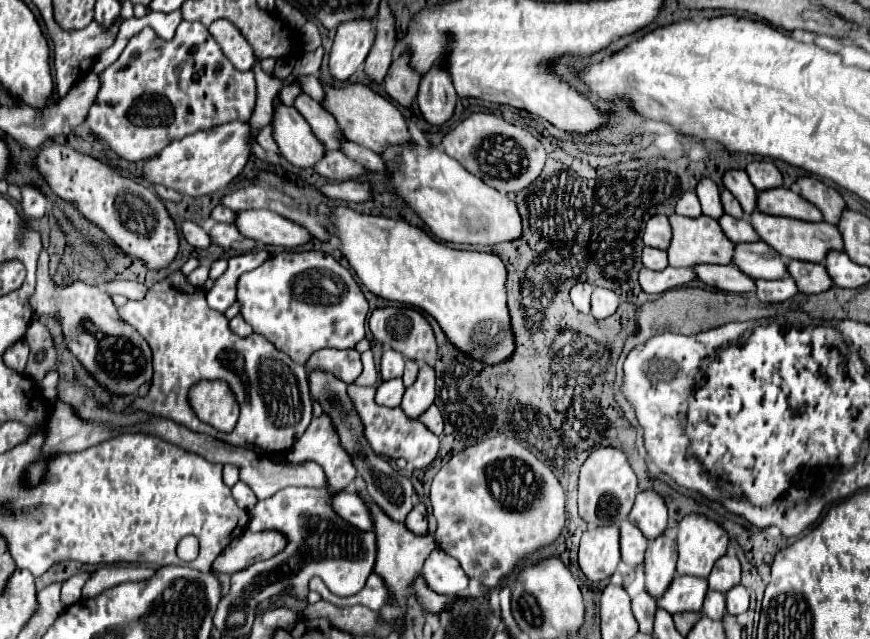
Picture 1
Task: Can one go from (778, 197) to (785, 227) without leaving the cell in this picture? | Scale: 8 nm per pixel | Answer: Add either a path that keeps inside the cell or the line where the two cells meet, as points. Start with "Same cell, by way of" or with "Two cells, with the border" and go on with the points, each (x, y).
Two cells, with the border (758, 211), (773, 216), (795, 218), (795, 220), (802, 220), (805, 222), (817, 223), (824, 221)

